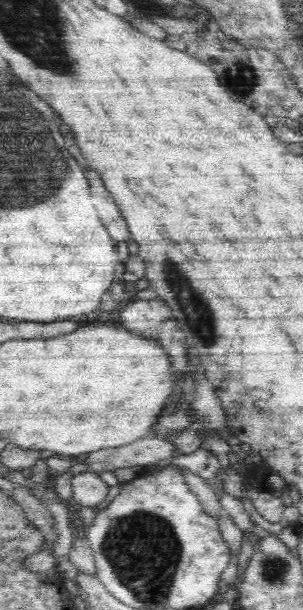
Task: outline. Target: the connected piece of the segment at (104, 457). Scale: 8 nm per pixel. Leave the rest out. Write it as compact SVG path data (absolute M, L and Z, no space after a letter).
M142 436L122 446L108 446L88 452L85 463L93 473L114 472L117 468L141 465L150 468L157 463L169 461L172 443L163 436Z

